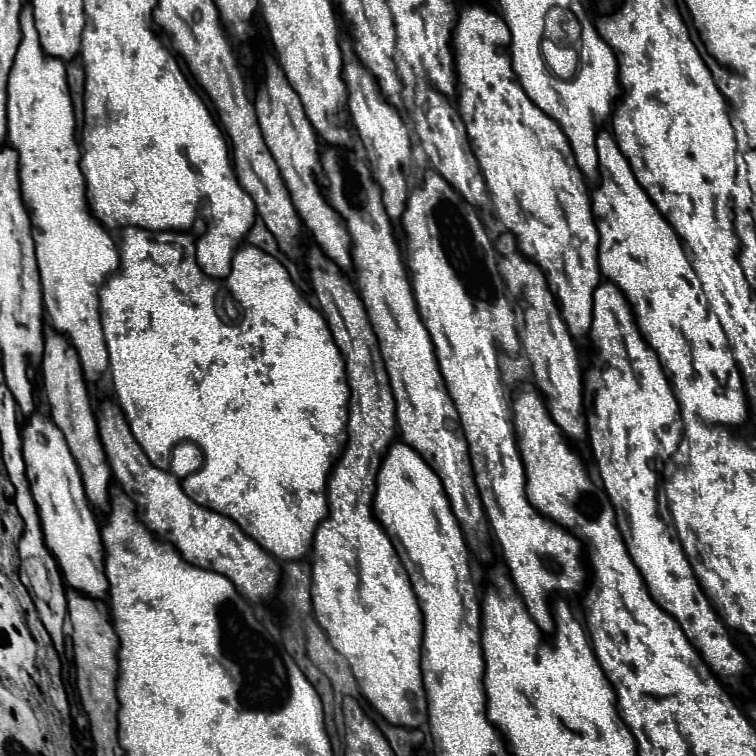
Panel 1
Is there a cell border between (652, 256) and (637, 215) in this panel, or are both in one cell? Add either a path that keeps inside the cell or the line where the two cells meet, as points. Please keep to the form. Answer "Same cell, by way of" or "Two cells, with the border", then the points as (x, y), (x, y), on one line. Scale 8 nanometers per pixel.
Same cell, by way of (648, 234)

